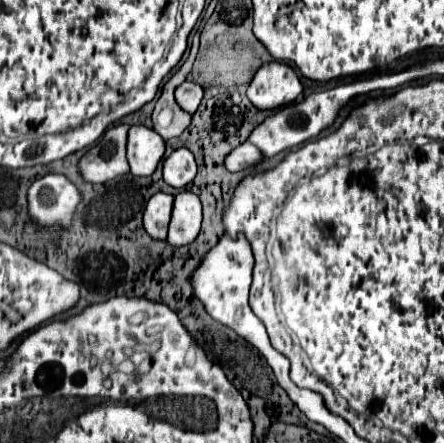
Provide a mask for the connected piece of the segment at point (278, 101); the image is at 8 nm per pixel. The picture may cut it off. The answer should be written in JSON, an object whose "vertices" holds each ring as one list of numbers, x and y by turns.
{"vertices":[[282,61,264,63,248,85,248,99,258,109,278,109,292,103,302,91,296,71]]}

